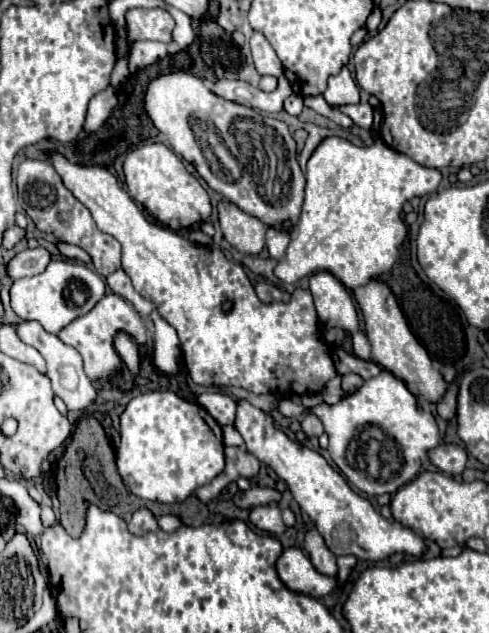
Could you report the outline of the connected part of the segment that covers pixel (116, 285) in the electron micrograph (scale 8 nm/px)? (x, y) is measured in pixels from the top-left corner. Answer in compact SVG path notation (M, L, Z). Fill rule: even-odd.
M124 270L112 272L112 274L108 276L108 286L110 286L110 290L112 290L114 294L124 296L124 298L138 310L140 316L148 316L152 310L156 309L154 304L146 302L146 300L134 290L134 286L132 286L132 282L130 282L130 278L126 276Z

